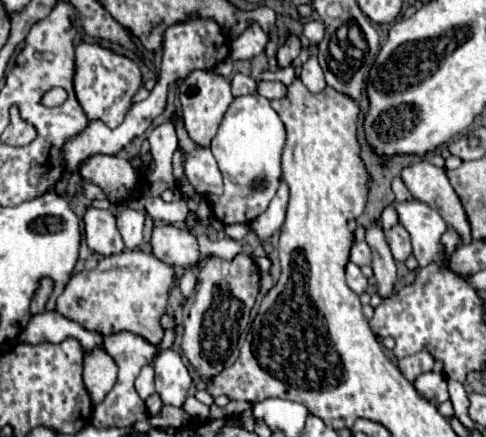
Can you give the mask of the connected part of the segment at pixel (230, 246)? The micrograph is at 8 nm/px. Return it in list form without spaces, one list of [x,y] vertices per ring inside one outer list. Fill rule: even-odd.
[[[202,232],[198,234],[198,244],[202,250],[202,258],[206,258],[208,254],[220,256],[224,260],[232,260],[236,254],[240,254],[240,244],[234,240],[222,240],[222,242],[210,242],[208,236]]]

